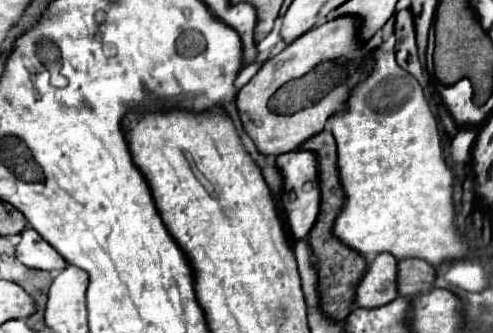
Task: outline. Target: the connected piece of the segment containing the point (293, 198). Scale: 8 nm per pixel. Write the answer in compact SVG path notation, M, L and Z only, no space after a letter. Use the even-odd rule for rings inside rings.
M287 152L277 156L275 160L277 170L281 172L283 178L283 186L281 186L281 198L279 198L279 206L285 214L287 226L291 230L291 236L295 240L305 238L311 230L311 226L315 224L315 218L319 214L319 178L317 178L317 158L313 152ZM307 184L311 184L311 188L305 188Z

